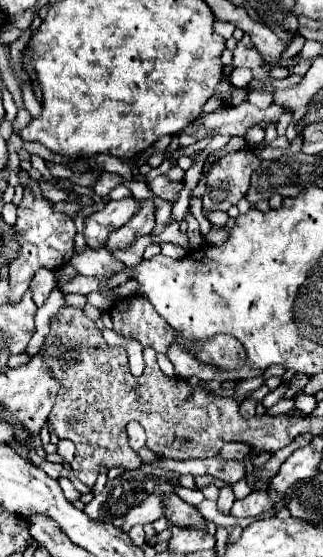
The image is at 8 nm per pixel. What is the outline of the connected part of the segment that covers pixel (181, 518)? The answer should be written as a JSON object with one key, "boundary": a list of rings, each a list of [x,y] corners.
{"boundary":[[[164,495],[164,503],[168,503],[168,519],[172,519],[174,525],[186,527],[186,525],[198,525],[204,527],[204,519],[202,515],[190,507],[188,503],[184,503],[178,495]]]}

